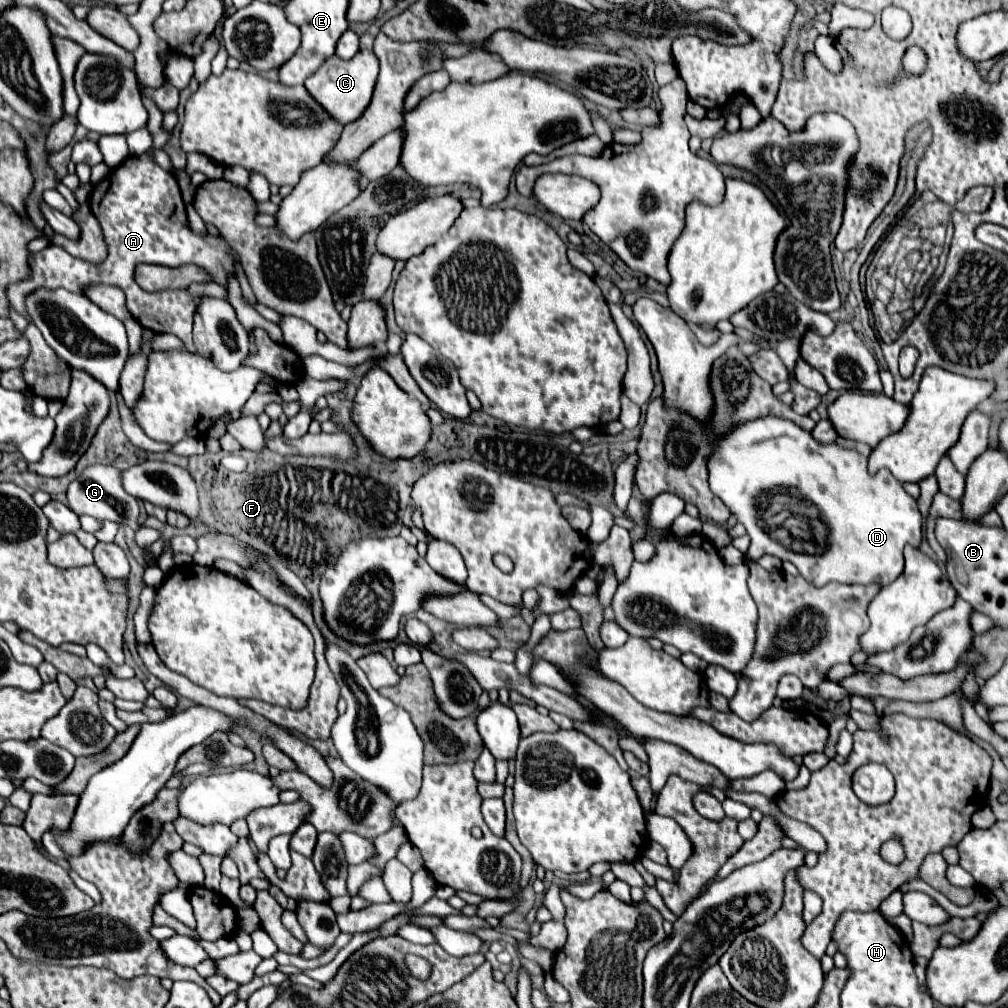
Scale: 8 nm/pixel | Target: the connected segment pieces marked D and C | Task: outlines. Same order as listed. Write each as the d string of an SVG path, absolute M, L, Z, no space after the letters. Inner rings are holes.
M764 416L752 420L752 424L742 424L732 432L732 436L728 436L728 440L720 440L712 460L708 462L708 482L712 492L730 508L732 514L736 514L738 522L746 526L752 540L746 560L758 560L764 554L788 560L818 588L828 582L880 584L884 588L896 580L904 568L904 546L920 546L922 514L916 500L904 492L902 484L888 470L870 476L866 464L868 458L854 450L844 450L836 444L816 444L816 440L810 438L810 432L804 432L796 424Z
M360 50L352 60L340 60L338 56L330 56L324 60L324 64L312 74L304 86L308 94L328 112L328 116L340 124L354 122L366 106L370 104L372 90L378 78L378 58L374 56L372 50Z

